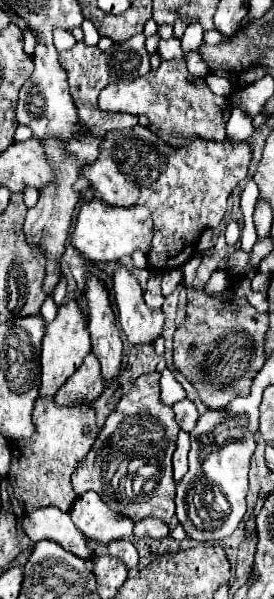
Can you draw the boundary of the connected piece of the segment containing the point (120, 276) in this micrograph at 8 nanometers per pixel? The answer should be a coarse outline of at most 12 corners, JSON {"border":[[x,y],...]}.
{"border":[[117,264],[113,296],[131,344],[163,332],[163,312],[149,308],[137,278]]}

